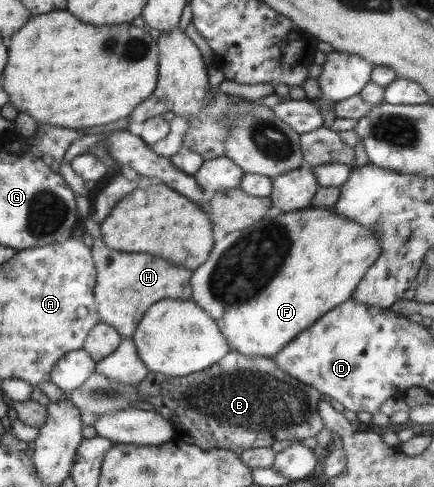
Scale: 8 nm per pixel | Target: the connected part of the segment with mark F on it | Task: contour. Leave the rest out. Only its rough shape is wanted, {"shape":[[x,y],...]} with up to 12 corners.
{"shape":[[310,207],[225,234],[192,299],[272,358],[352,298],[382,247]]}

